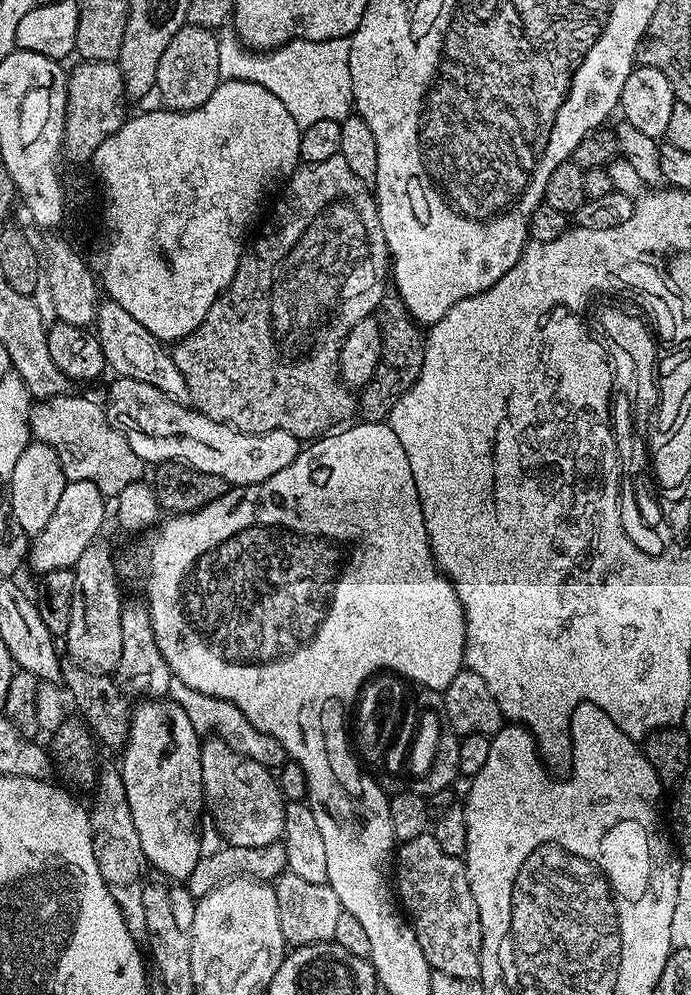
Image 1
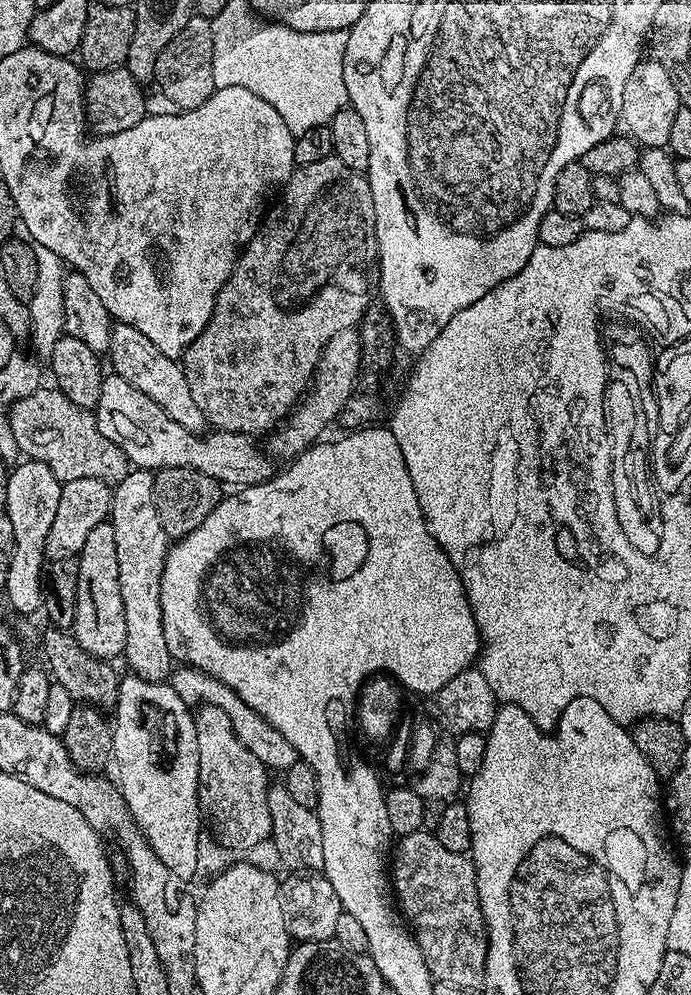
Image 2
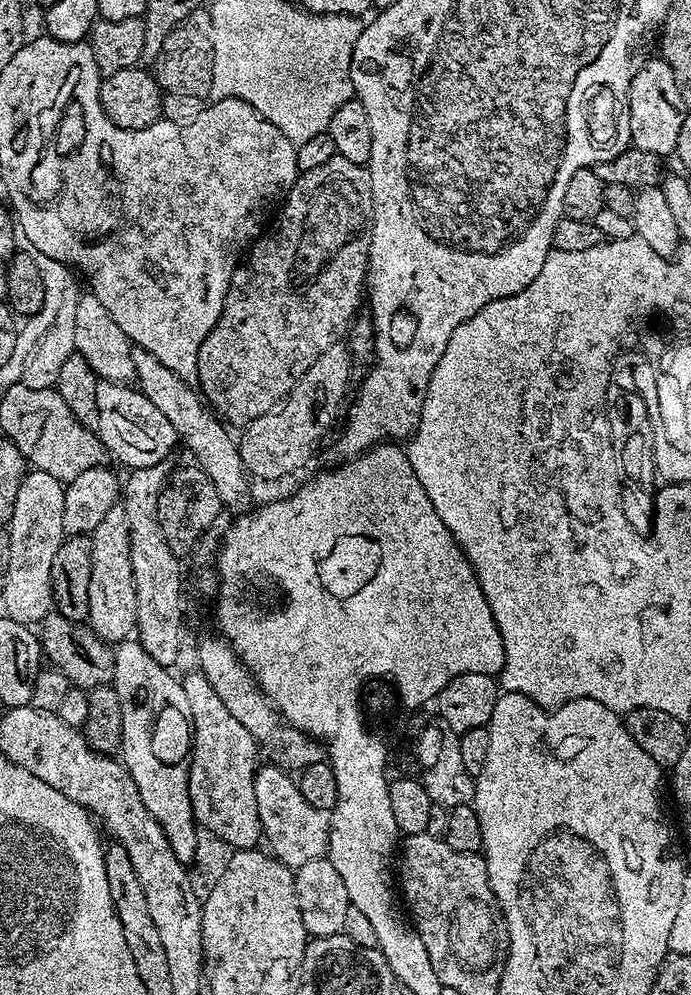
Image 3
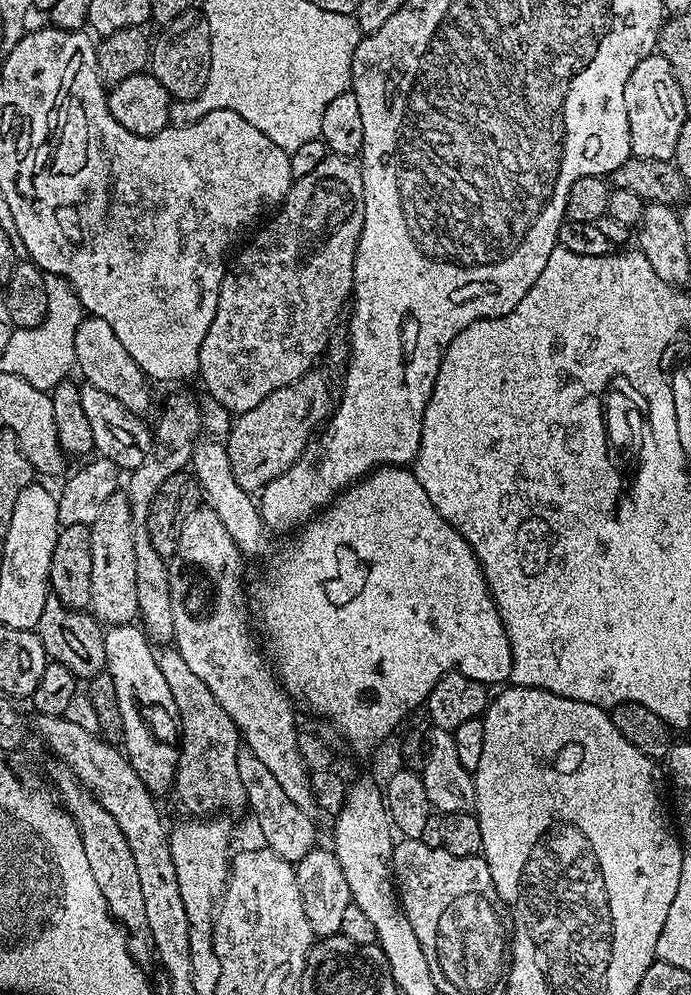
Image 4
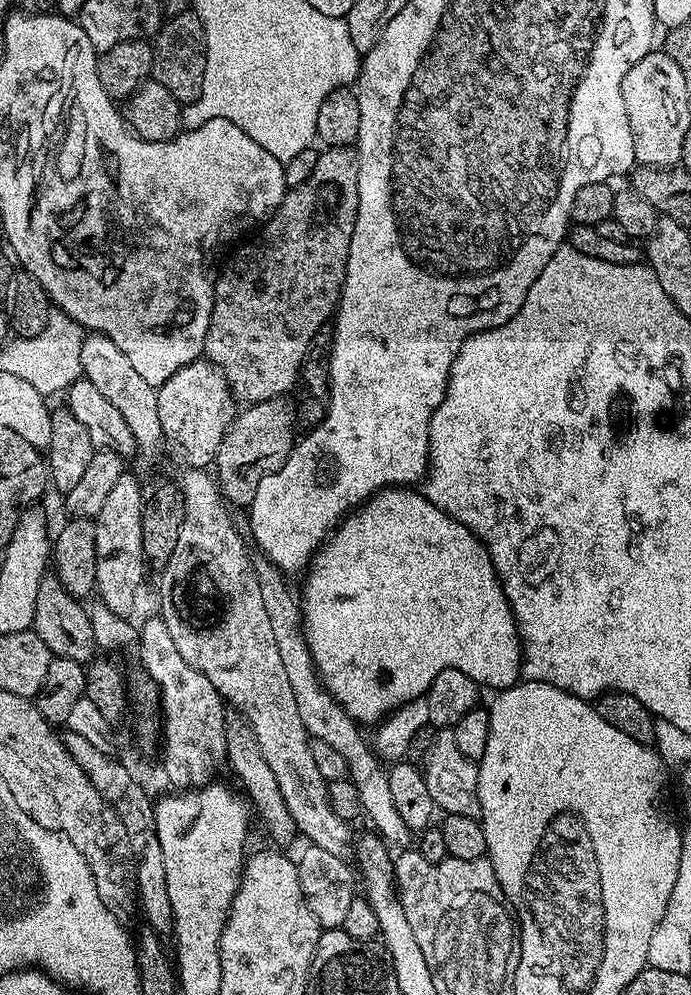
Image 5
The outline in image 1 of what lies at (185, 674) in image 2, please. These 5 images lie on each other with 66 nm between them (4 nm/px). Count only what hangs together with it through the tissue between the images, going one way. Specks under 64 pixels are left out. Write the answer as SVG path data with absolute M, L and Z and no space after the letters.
M175 678L170 682L167 699L178 702L178 706L182 706L182 710L186 710L186 718L190 718L190 722L194 722L197 732L215 734L232 752L240 753L270 770L279 769L287 761L287 752L281 743L277 739L270 738L270 734L255 728L250 722L250 718L246 718L246 714L242 714L242 710L238 710L238 706L214 698L210 694L190 690L190 686L186 686L186 682Z

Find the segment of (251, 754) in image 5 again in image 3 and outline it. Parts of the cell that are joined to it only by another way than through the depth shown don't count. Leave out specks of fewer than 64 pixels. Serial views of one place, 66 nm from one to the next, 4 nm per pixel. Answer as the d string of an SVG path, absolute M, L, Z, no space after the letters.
M274 764L257 767L253 780L261 837L271 855L290 869L301 868L308 860L327 853L327 825L321 813L303 799L295 779Z

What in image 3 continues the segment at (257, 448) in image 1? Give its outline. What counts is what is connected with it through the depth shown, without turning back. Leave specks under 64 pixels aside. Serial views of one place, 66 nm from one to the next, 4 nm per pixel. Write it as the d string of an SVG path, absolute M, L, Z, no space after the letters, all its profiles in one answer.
M100 380L96 386L96 422L94 431L99 436L100 441L104 443L104 451L109 457L121 460L125 464L125 469L149 468L155 464L165 463L172 452L172 447L178 444L178 437L174 426L170 424L163 416L162 411L158 410L146 398L143 393L135 387L125 384L115 384L109 380Z

